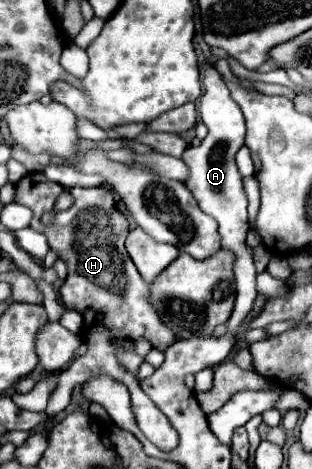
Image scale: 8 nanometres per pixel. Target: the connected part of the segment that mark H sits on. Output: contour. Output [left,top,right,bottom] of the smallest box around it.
[16,173,178,451]

